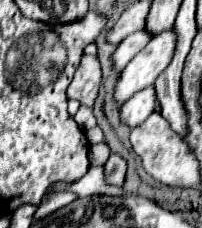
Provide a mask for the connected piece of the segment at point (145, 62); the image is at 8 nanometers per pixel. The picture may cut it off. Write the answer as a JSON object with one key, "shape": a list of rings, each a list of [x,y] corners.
{"shape":[[[174,31],[154,35],[152,41],[126,65],[114,87],[114,99],[118,105],[148,85],[154,85],[154,79],[164,71],[164,67],[168,67],[174,55],[174,43]]]}

